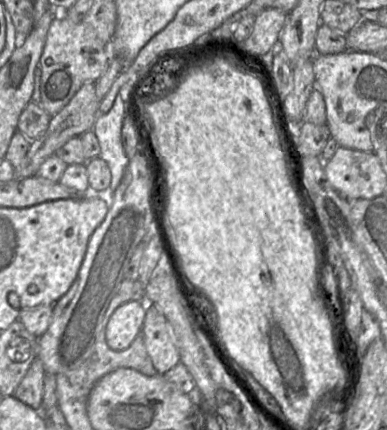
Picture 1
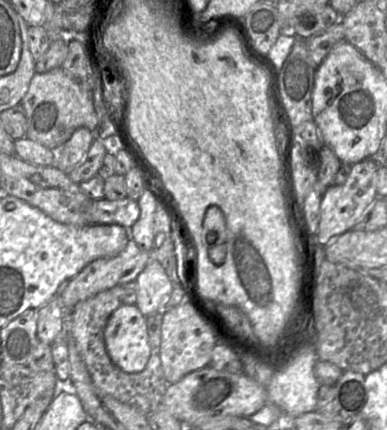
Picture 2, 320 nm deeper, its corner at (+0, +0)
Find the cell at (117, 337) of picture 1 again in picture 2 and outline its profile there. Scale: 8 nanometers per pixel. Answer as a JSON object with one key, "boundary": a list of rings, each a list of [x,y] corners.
{"boundary":[[[121,305],[113,311],[104,330],[112,362],[128,373],[141,372],[150,356],[146,317],[137,306]]]}

